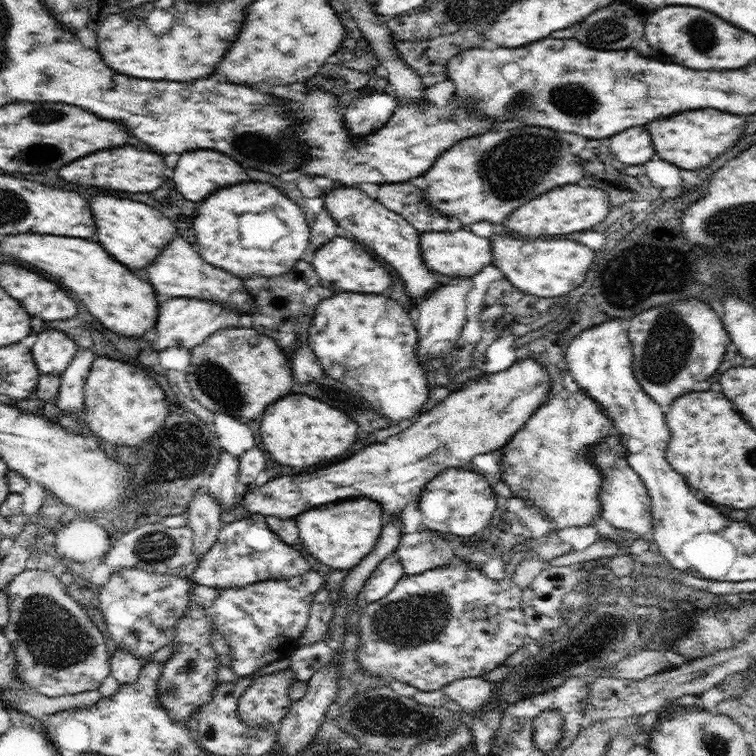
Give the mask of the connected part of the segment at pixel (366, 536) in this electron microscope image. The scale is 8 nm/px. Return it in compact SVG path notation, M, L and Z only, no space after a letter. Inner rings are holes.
M372 498L344 500L328 506L318 506L296 518L300 538L306 550L326 566L333 569L348 570L356 566L374 548L382 530L382 508Z

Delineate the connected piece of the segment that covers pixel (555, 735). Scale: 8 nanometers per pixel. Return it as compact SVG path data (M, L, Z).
M549 706L534 719L534 742L544 752L554 750L560 738L564 736L562 724L564 718L558 710Z

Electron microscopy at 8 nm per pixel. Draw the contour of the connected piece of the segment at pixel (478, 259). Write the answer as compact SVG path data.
M468 228L456 231L423 232L420 235L420 254L425 265L434 273L454 277L472 277L492 262L492 247L489 239L480 238Z

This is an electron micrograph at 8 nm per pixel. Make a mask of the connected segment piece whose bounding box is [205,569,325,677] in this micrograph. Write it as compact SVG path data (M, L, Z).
M310 569L309 572L289 579L256 582L244 588L224 588L220 591L220 596L205 606L206 616L212 621L215 630L222 634L228 643L231 654L229 666L236 676L245 677L260 670L262 666L268 666L270 662L289 659L299 647L300 637L309 621L312 601L315 594L324 586L325 577Z

